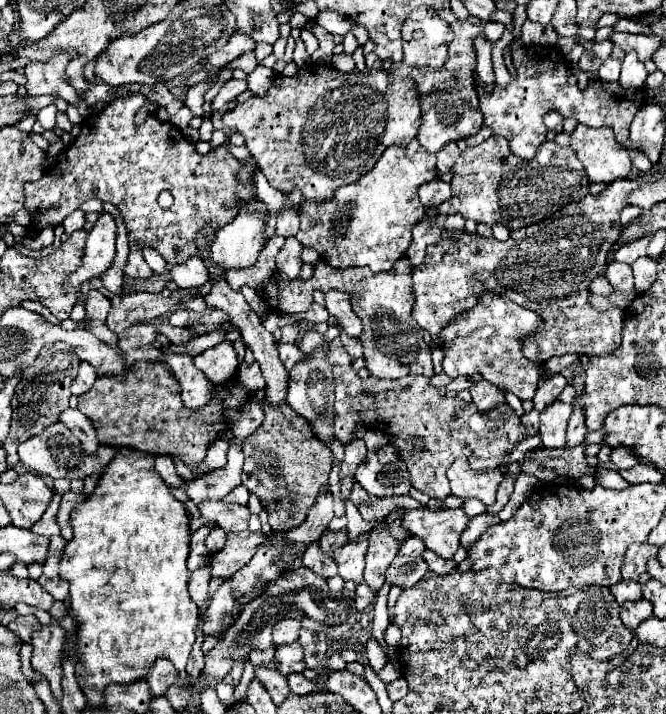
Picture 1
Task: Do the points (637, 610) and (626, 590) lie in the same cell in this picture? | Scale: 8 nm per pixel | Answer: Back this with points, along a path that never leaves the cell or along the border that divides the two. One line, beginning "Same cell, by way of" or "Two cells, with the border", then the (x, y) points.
Two cells, with the border (621, 606), (623, 604), (626, 604), (628, 601), (639, 601), (643, 598)

